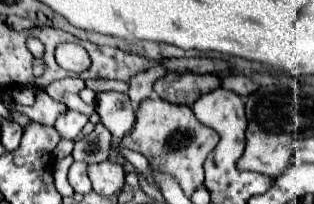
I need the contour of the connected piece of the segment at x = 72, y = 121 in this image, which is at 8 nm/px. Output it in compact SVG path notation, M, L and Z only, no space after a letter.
M68 110L66 114L58 116L54 128L58 130L62 140L74 140L82 132L86 122L88 122L88 116L80 114L80 112L74 112L74 110Z

